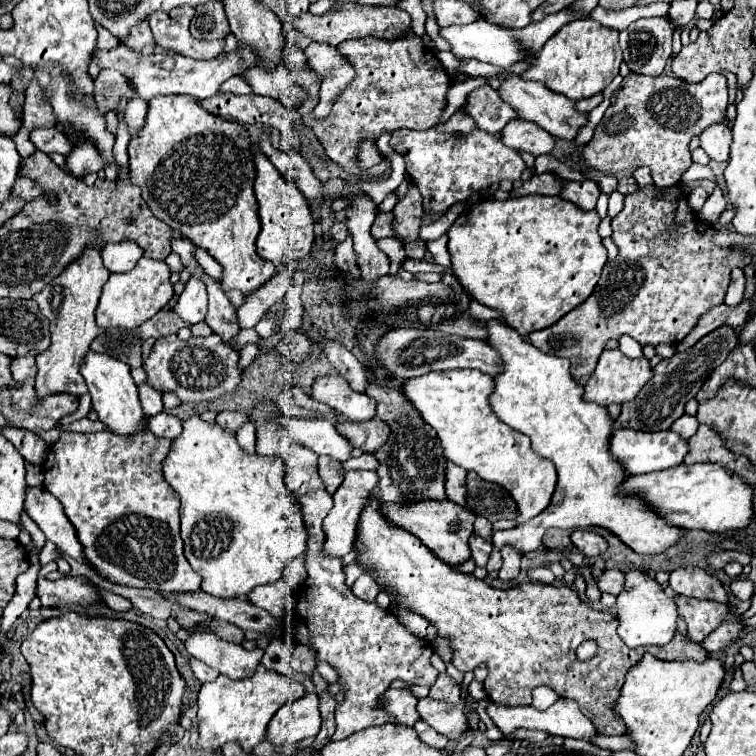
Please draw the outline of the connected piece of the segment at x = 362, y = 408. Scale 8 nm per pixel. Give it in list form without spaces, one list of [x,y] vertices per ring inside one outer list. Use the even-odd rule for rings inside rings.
[[[321,376],[317,378],[309,392],[309,398],[339,410],[339,414],[353,422],[365,422],[375,418],[375,400],[363,392],[355,392],[343,376]]]

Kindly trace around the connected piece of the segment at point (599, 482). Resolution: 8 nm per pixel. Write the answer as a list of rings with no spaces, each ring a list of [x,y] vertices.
[[[497,320],[483,322],[489,330],[489,344],[503,358],[503,374],[495,376],[495,392],[491,394],[491,406],[495,414],[531,438],[531,446],[543,458],[549,458],[557,468],[557,488],[553,500],[539,516],[517,524],[513,530],[499,530],[493,534],[497,550],[503,546],[515,548],[519,554],[533,552],[541,546],[545,530],[555,528],[589,528],[599,526],[615,534],[637,554],[661,554],[675,546],[683,536],[679,526],[673,526],[647,502],[641,494],[619,496],[619,488],[627,478],[627,472],[619,462],[613,462],[607,442],[615,420],[611,420],[605,406],[583,402],[583,386],[571,378],[567,358],[557,358],[535,350],[533,344],[525,342],[513,328]]]

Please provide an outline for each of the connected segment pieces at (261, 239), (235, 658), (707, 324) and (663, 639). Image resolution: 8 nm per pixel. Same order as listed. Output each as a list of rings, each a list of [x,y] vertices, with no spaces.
[[[255,154],[255,198],[259,204],[259,218],[261,218],[261,234],[257,236],[257,252],[267,262],[273,262],[275,266],[287,266],[295,260],[307,258],[313,248],[313,216],[311,208],[307,204],[307,198],[301,194],[301,190],[289,182],[271,162],[265,154]]]
[[[191,634],[185,642],[185,648],[193,658],[205,662],[231,680],[243,680],[255,674],[263,658],[261,648],[245,650],[243,646],[231,644],[217,634]]]
[[[743,300],[743,302],[741,302],[739,306],[735,306],[735,308],[725,306],[725,304],[721,304],[721,306],[717,306],[717,308],[711,308],[711,310],[699,320],[699,324],[695,326],[695,330],[693,330],[683,342],[679,342],[675,348],[677,348],[679,352],[689,350],[693,344],[697,344],[697,340],[701,340],[703,336],[707,336],[709,332],[713,332],[713,330],[717,330],[717,328],[721,328],[721,326],[729,326],[729,328],[737,330],[739,326],[743,326],[743,324],[749,320],[751,310],[753,310],[751,300]]]
[[[629,570],[625,572],[623,594],[617,596],[617,618],[619,618],[619,636],[629,648],[647,644],[663,646],[675,634],[677,604],[663,592],[663,588],[649,574],[641,570]]]

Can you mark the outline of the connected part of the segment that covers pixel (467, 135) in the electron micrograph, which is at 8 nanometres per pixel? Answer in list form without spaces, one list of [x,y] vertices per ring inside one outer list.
[[[461,110],[455,112],[451,116],[449,122],[445,124],[437,124],[429,130],[395,130],[391,134],[389,146],[401,154],[405,158],[405,166],[407,166],[407,174],[413,182],[417,182],[417,188],[421,192],[423,198],[423,208],[425,214],[433,216],[433,214],[445,214],[447,208],[455,202],[461,202],[465,198],[469,198],[473,192],[481,190],[481,188],[489,188],[493,182],[501,182],[501,180],[519,180],[521,172],[525,170],[525,162],[521,160],[519,152],[505,146],[495,134],[483,132],[477,128],[477,124],[473,122],[471,116],[463,114]]]

